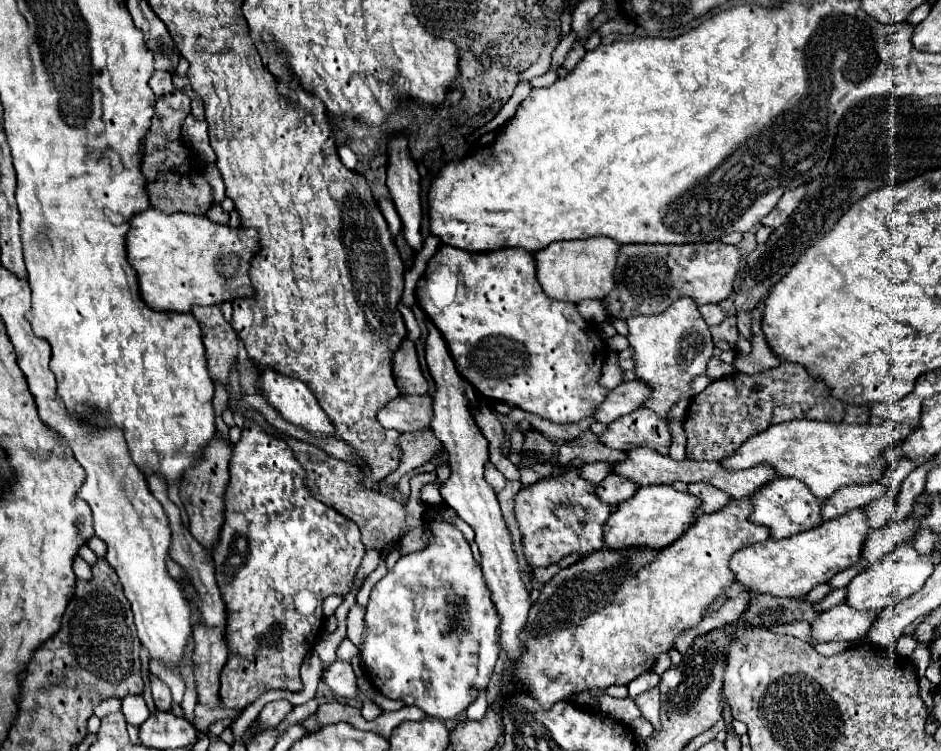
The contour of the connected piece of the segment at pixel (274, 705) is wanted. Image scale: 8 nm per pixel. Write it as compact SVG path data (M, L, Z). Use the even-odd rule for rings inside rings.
M287 700L271 702L261 710L257 722L261 722L263 728L275 728L285 718L285 714L289 714L291 710L293 710L293 704L289 704Z

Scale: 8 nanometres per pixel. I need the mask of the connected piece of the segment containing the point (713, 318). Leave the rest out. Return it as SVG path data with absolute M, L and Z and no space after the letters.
M707 304L707 306L701 306L699 312L701 312L701 316L703 316L703 320L705 320L707 326L717 326L717 324L725 318L725 314L723 314L723 310L721 310L719 304Z

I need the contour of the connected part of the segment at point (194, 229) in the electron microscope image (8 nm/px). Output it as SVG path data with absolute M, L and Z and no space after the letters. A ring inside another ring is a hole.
M145 210L131 218L127 232L127 258L139 278L145 304L161 312L189 312L193 306L213 306L255 294L249 266L261 250L257 230L229 228L197 214L163 214Z

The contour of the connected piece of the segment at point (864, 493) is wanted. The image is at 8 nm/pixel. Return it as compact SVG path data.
M879 482L861 484L861 486L843 486L841 490L837 490L837 494L823 500L821 518L823 518L823 522L837 518L853 508L861 508L861 506L869 504L871 500L881 498L885 492L887 492L887 488L881 486Z

